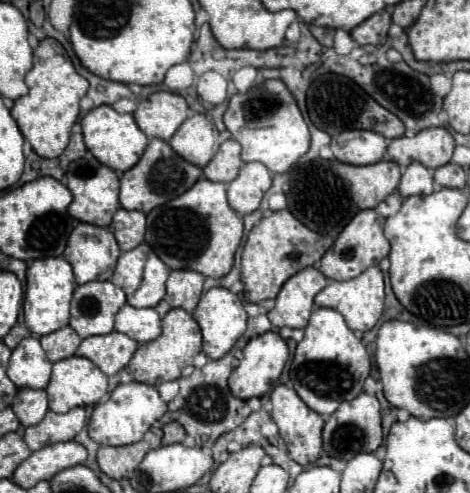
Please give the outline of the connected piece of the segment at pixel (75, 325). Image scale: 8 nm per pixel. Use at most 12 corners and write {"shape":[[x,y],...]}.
{"shape":[[110,281],[78,285],[70,327],[82,339],[114,329],[124,291]]}

